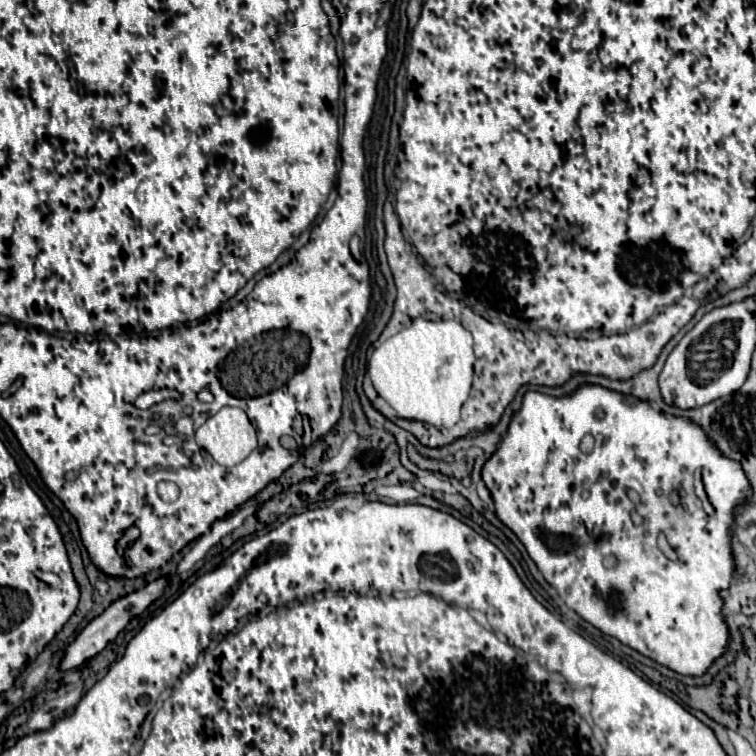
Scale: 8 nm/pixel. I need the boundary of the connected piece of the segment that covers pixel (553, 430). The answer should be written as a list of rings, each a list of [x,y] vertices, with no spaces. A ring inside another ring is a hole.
[[[583,384],[575,394],[565,398],[551,398],[531,390],[525,394],[523,406],[513,416],[507,436],[483,466],[481,474],[501,522],[517,534],[543,578],[583,620],[615,636],[621,644],[685,676],[701,676],[713,660],[725,652],[727,626],[723,624],[723,600],[719,590],[729,588],[735,570],[729,548],[731,512],[737,504],[743,504],[751,492],[743,468],[719,456],[719,450],[707,444],[697,424],[687,418],[655,412],[651,404],[631,400],[631,396],[611,392],[597,384]],[[587,434],[595,438],[595,446],[589,454],[579,448]],[[647,486],[651,486],[653,494],[663,494],[667,504],[667,528],[671,528],[667,530],[667,542],[677,552],[677,560],[669,560],[657,548],[657,534],[647,534],[641,526],[635,526],[631,518],[633,504],[627,490],[643,492]],[[673,490],[679,494],[679,504],[669,500]],[[709,502],[713,510],[703,510]],[[611,592],[619,596],[619,604],[615,604],[617,610],[607,604]]]

